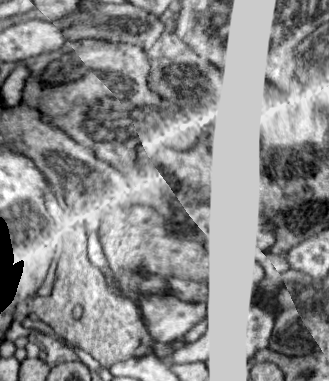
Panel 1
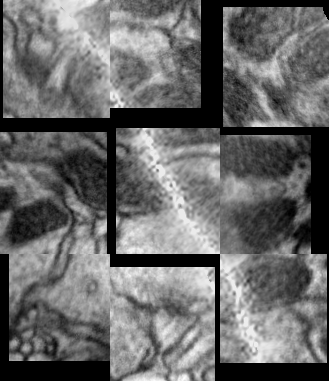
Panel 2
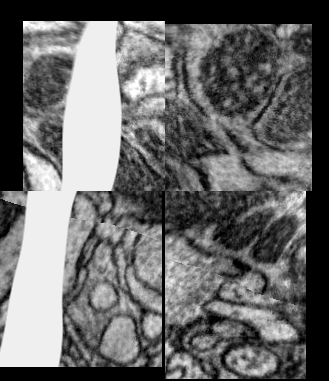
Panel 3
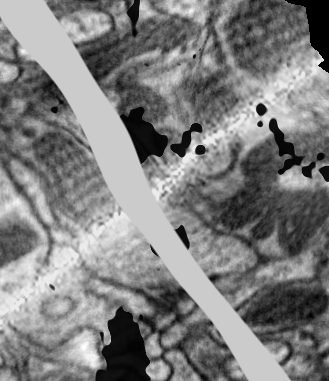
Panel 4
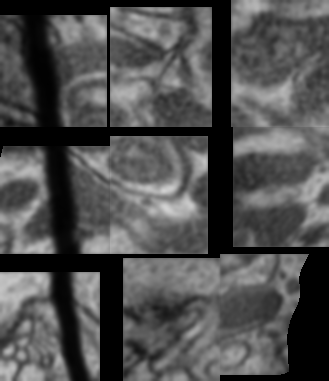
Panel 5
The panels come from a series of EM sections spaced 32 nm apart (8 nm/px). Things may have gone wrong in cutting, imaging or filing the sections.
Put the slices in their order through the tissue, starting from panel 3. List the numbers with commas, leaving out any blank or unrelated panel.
3, 4, 5, 2, 1

